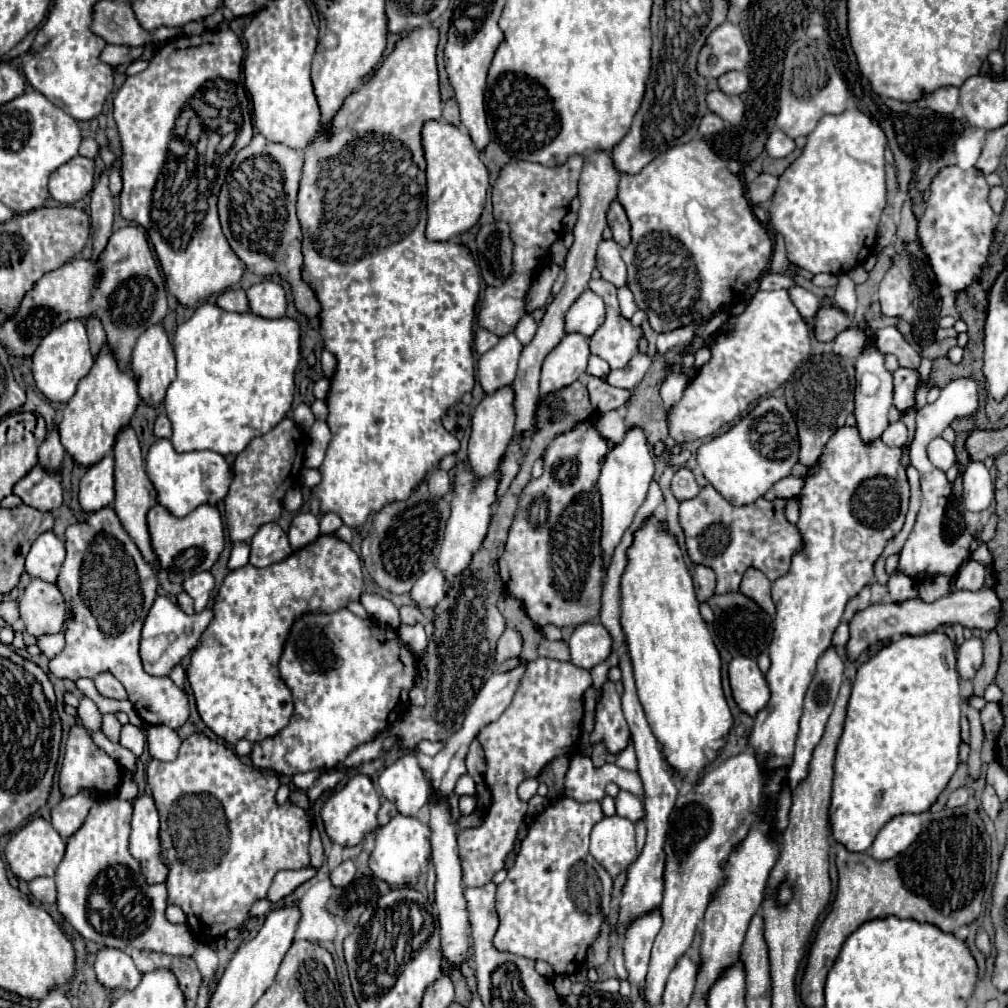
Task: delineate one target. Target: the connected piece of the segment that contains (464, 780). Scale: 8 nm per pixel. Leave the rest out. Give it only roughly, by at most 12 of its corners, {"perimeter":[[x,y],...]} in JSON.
{"perimeter":[[462,775],[454,787],[456,795],[474,795],[474,781]]}

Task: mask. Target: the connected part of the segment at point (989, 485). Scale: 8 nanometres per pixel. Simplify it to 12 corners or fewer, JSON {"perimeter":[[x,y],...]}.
{"perimeter":[[984,463],[964,471],[964,507],[982,511],[994,499]]}

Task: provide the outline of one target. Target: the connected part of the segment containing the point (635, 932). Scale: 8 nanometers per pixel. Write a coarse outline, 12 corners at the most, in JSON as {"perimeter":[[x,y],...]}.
{"perimeter":[[660,911],[644,915],[622,939],[628,981],[644,999]]}

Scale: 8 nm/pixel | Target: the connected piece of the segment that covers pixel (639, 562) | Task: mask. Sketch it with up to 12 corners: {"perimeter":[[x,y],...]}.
{"perimeter":[[678,539],[626,549],[620,625],[664,759],[694,783],[732,713]]}

